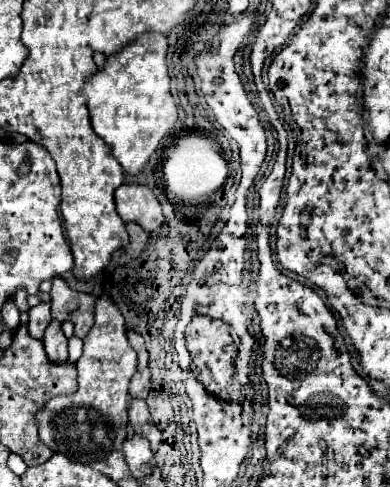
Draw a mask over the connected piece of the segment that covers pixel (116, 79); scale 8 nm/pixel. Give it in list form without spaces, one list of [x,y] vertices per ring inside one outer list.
[[[142,35],[132,47],[120,51],[116,59],[106,59],[106,67],[86,87],[92,129],[108,143],[112,157],[128,175],[142,171],[160,141],[172,133],[178,117],[170,95],[166,53],[168,41],[164,35]]]

